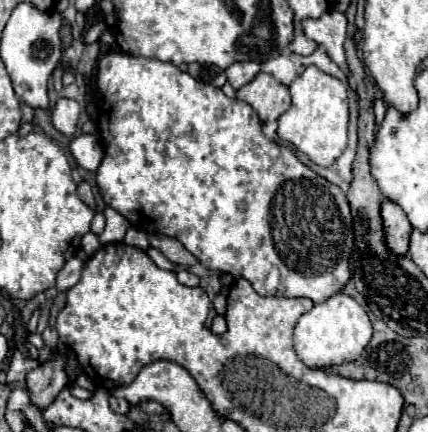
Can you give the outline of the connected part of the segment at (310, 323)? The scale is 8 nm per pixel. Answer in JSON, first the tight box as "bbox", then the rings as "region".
{"bbox":[294,293,372,367],"region":[[[334,293],[324,303],[314,305],[308,313],[304,313],[294,327],[294,349],[296,355],[308,367],[328,367],[340,365],[348,361],[356,361],[362,349],[370,343],[372,323],[366,311],[348,295]]]}

